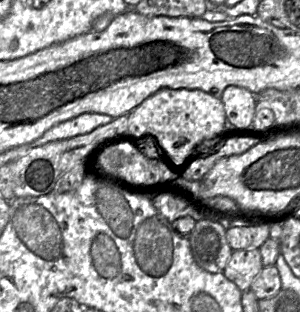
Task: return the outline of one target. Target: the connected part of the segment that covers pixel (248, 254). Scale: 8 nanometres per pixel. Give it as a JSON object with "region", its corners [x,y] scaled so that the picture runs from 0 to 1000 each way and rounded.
{"region":[[[830,795],[780,804],[740,875],[813,936],[877,859],[863,798]]]}

